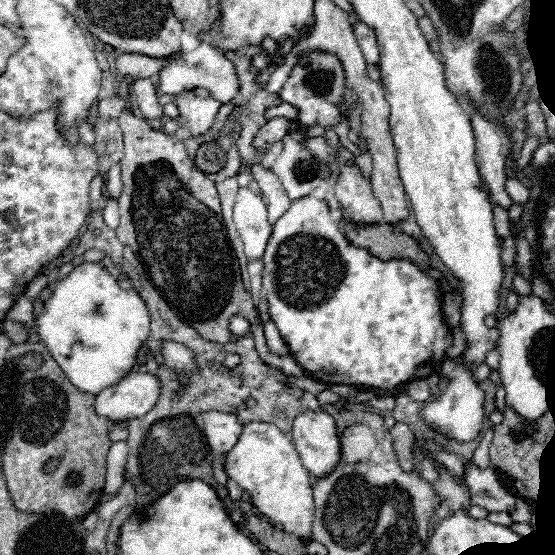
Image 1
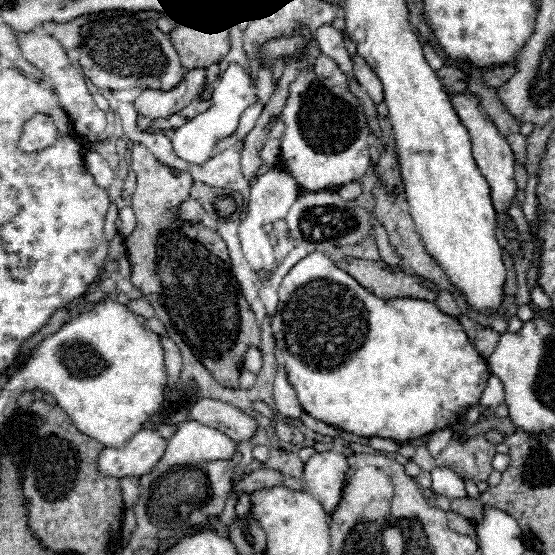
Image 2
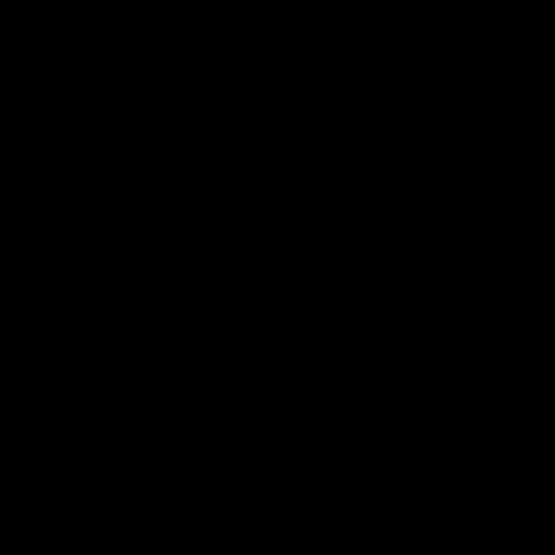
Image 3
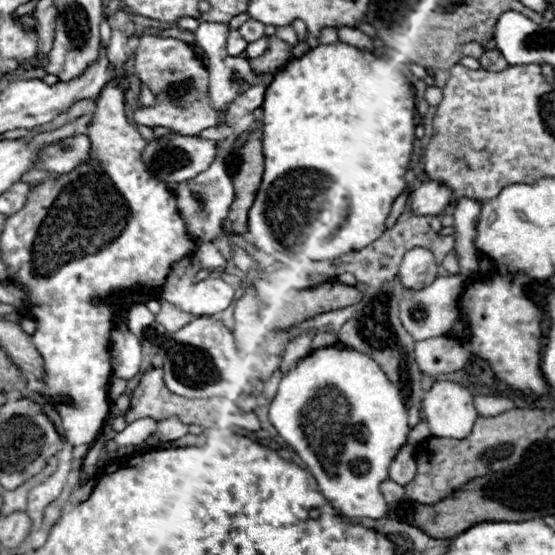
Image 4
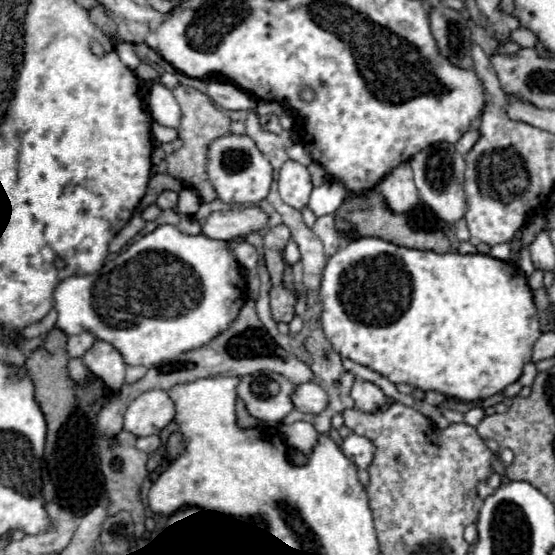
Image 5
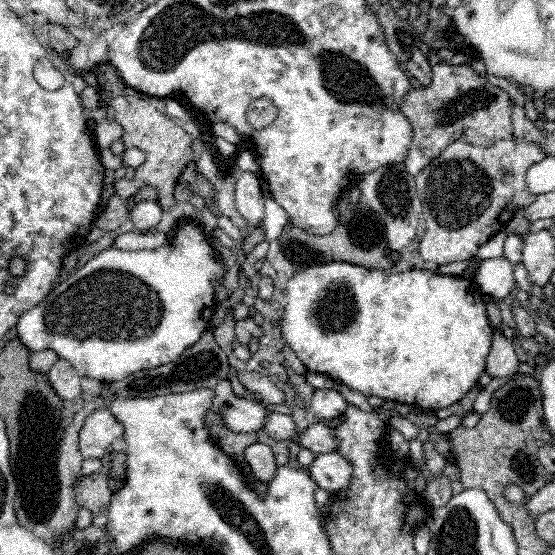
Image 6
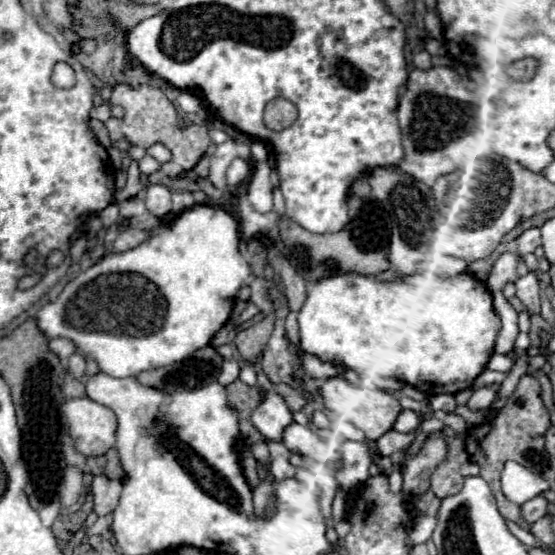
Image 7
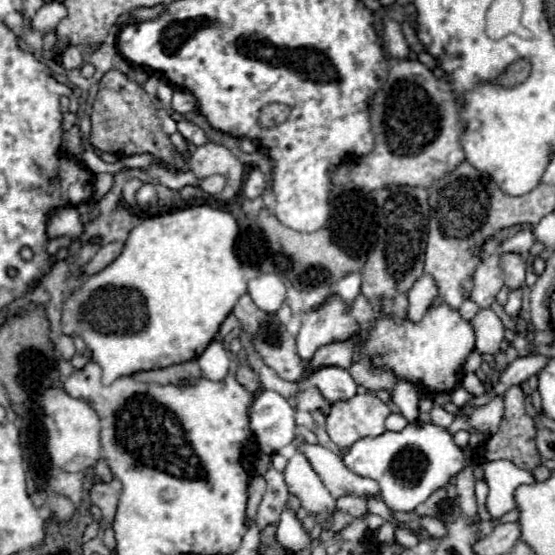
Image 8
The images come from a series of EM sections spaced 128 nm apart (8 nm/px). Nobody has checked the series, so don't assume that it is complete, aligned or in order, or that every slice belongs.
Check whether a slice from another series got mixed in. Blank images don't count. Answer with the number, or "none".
none

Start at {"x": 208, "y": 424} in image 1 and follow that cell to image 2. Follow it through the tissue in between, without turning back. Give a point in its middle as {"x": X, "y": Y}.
{"x": 264, "y": 478}

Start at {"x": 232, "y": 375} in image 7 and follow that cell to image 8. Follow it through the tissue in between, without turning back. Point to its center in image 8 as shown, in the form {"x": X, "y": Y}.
{"x": 215, "y": 361}

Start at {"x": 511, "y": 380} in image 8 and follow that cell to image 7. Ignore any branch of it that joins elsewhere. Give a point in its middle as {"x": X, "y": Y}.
{"x": 482, "y": 399}

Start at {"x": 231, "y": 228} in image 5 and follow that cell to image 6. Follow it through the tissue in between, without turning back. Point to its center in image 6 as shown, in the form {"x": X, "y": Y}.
{"x": 129, "y": 241}

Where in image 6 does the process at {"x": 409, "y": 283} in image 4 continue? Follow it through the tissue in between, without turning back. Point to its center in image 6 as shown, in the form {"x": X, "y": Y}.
{"x": 280, "y": 427}

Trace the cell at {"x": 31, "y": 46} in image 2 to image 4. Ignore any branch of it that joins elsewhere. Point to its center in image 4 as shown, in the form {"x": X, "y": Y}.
{"x": 10, "y": 530}

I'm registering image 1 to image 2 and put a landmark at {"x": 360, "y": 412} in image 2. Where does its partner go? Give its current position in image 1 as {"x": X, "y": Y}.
{"x": 345, "y": 365}

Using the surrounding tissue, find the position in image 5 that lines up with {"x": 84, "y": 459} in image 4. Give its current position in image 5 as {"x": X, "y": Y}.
{"x": 146, "y": 45}

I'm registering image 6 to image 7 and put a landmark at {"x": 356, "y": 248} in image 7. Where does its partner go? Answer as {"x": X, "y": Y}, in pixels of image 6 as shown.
{"x": 346, "y": 247}

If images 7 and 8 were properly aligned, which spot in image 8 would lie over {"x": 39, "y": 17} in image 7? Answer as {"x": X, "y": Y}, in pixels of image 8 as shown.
{"x": 23, "y": 25}

